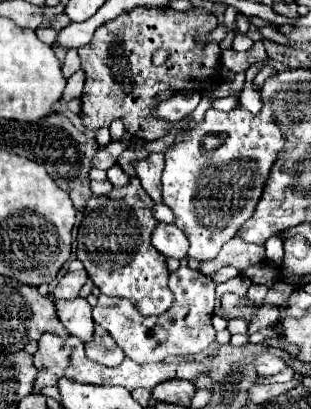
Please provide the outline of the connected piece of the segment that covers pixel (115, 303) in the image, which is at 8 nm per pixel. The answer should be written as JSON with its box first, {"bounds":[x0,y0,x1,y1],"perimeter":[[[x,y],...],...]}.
{"bounds":[92,265,216,363],"perimeter":[[[182,265],[178,271],[170,273],[168,287],[174,293],[174,303],[162,315],[144,317],[126,297],[110,297],[110,295],[100,295],[96,307],[92,309],[94,321],[100,323],[114,337],[114,341],[124,349],[126,357],[138,363],[164,361],[168,357],[180,357],[180,355],[182,357],[196,355],[214,341],[216,335],[212,327],[214,297],[216,297],[214,279]]]}

